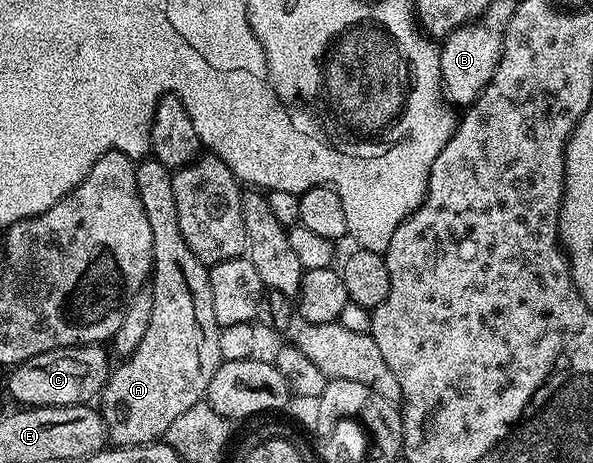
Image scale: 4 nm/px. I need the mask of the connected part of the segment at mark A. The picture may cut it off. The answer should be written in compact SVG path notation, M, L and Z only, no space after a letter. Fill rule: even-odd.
M145 157L136 163L136 184L142 201L142 209L150 221L152 230L152 312L150 325L146 325L146 337L132 355L123 360L120 368L113 370L98 396L98 407L108 428L107 442L112 447L147 447L167 436L174 417L186 413L190 405L201 402L207 396L210 377L220 368L220 333L222 328L214 317L214 297L210 297L208 267L186 245L182 229L178 229L178 211L172 188L173 172L156 159ZM192 291L200 291L200 315L196 312L196 299Z

